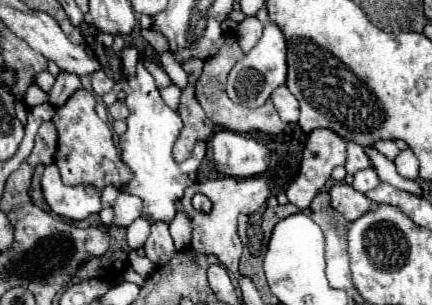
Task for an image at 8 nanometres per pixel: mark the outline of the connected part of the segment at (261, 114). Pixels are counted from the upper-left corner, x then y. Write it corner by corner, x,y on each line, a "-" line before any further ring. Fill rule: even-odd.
225,35
225,43
221,47
221,51
217,51
217,55
205,59
205,67
203,67
203,73
201,77
197,79
195,83
195,95
197,95
197,101
199,105
203,107
203,111
209,115
209,119
217,125
217,127
225,127
225,129
231,129
231,131
239,131
239,133
247,133
247,131
263,131
263,133
281,133
285,123
279,119
275,107
273,107
273,101
267,101
263,107
257,107
257,109
251,109
251,107
245,107
245,105
239,105
239,103
233,103
227,93
225,93
225,83
227,83
227,75
229,71
235,67
237,61
243,59
243,51
237,43
237,37
235,35

